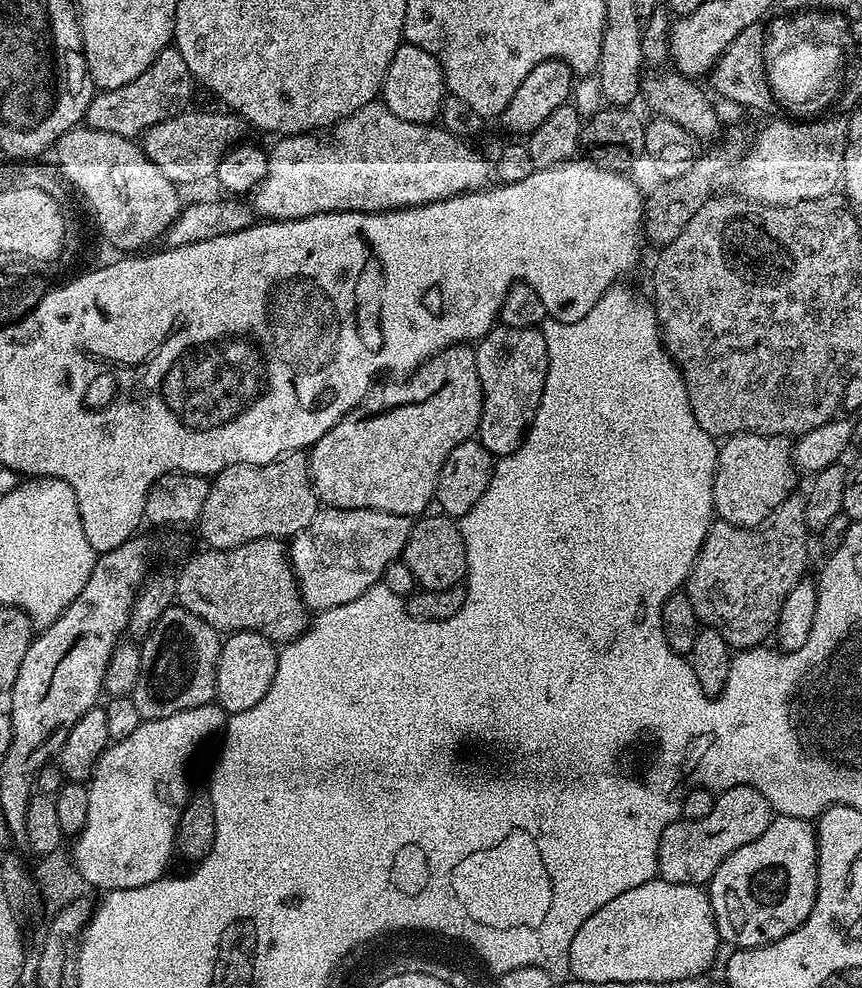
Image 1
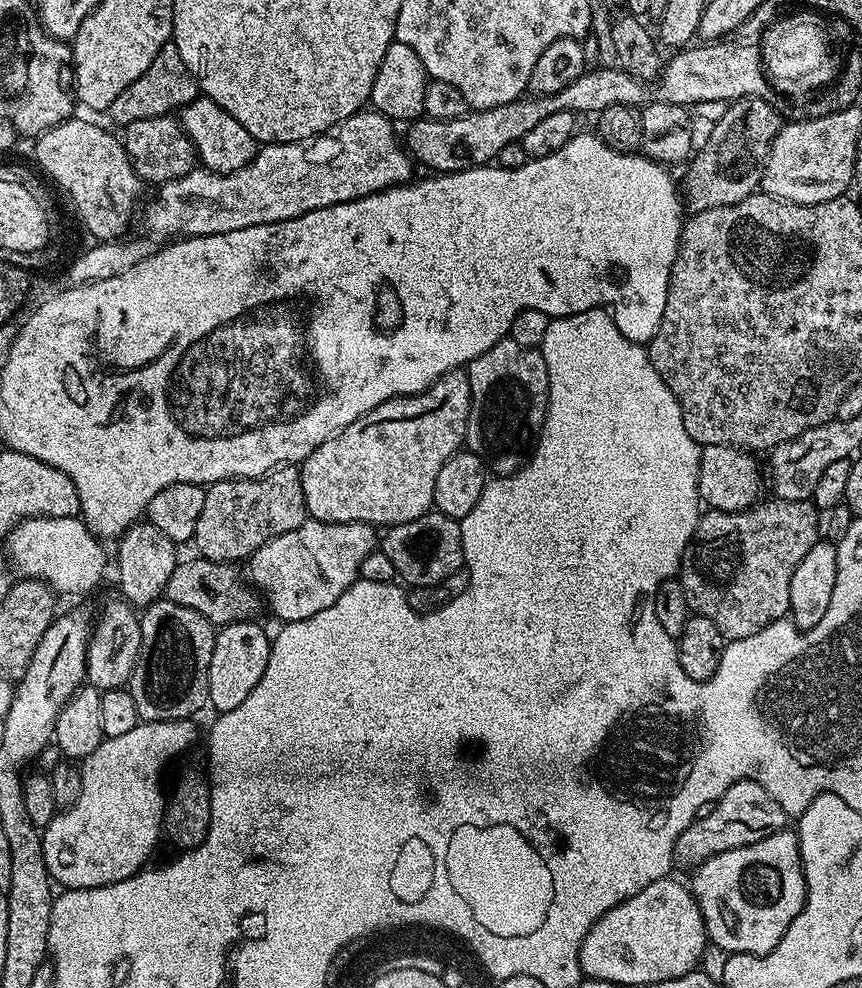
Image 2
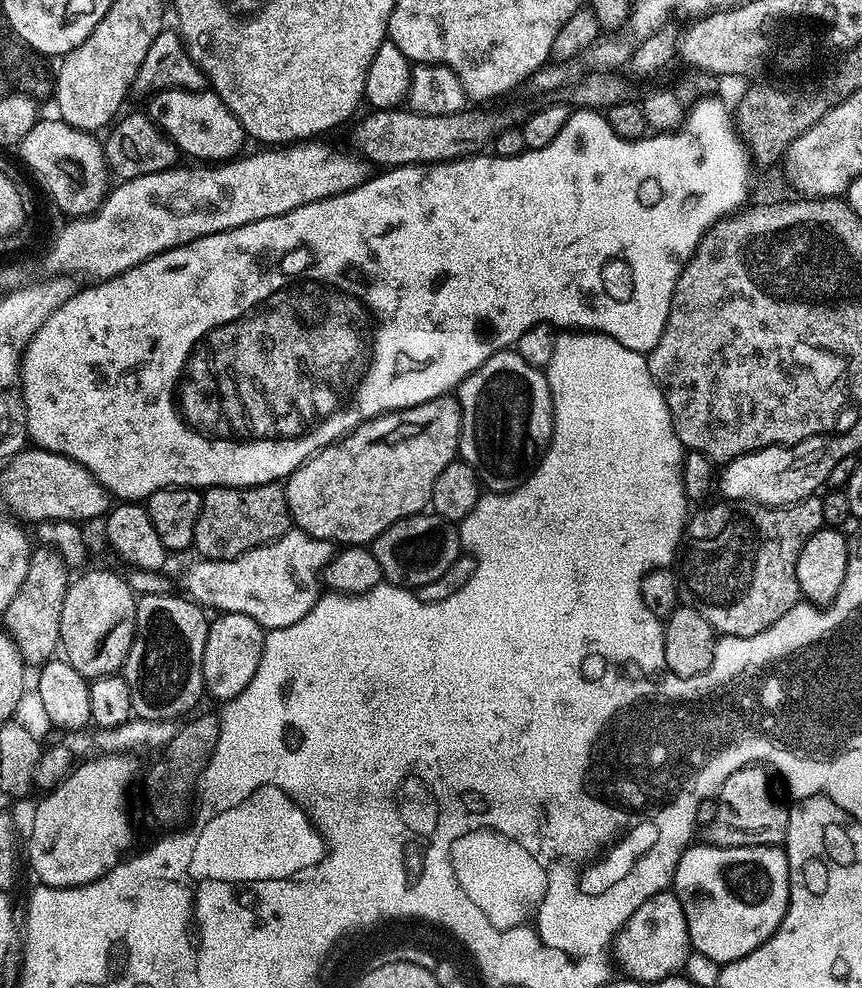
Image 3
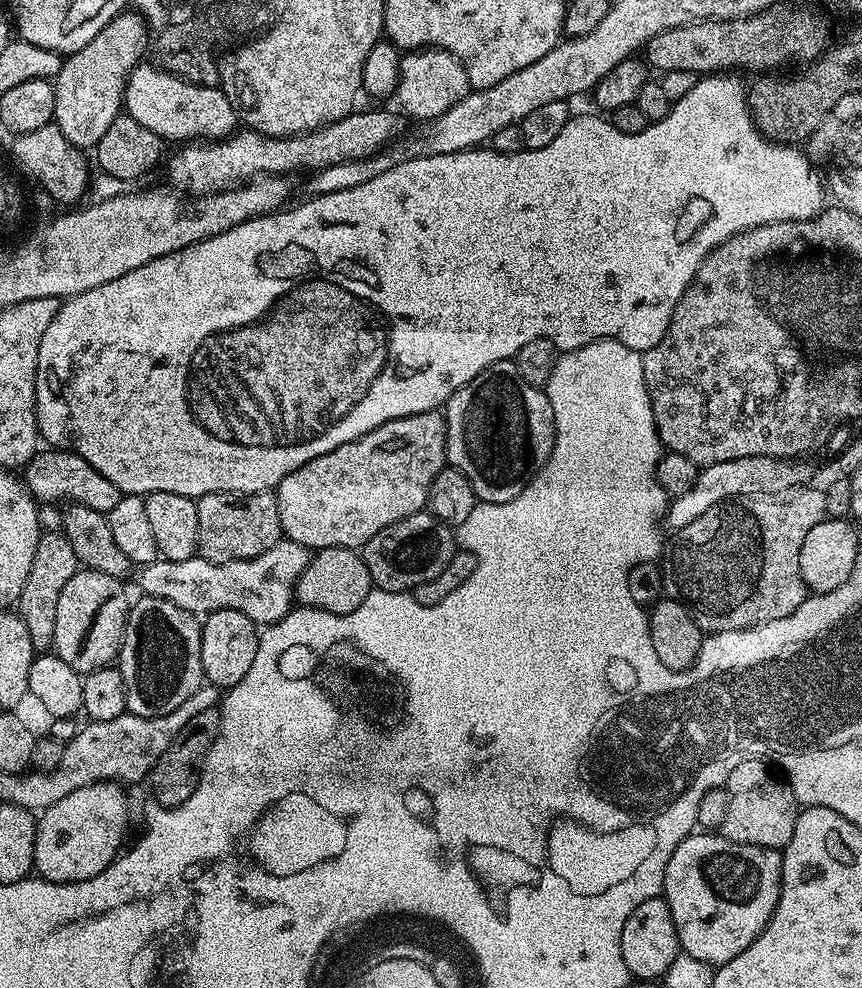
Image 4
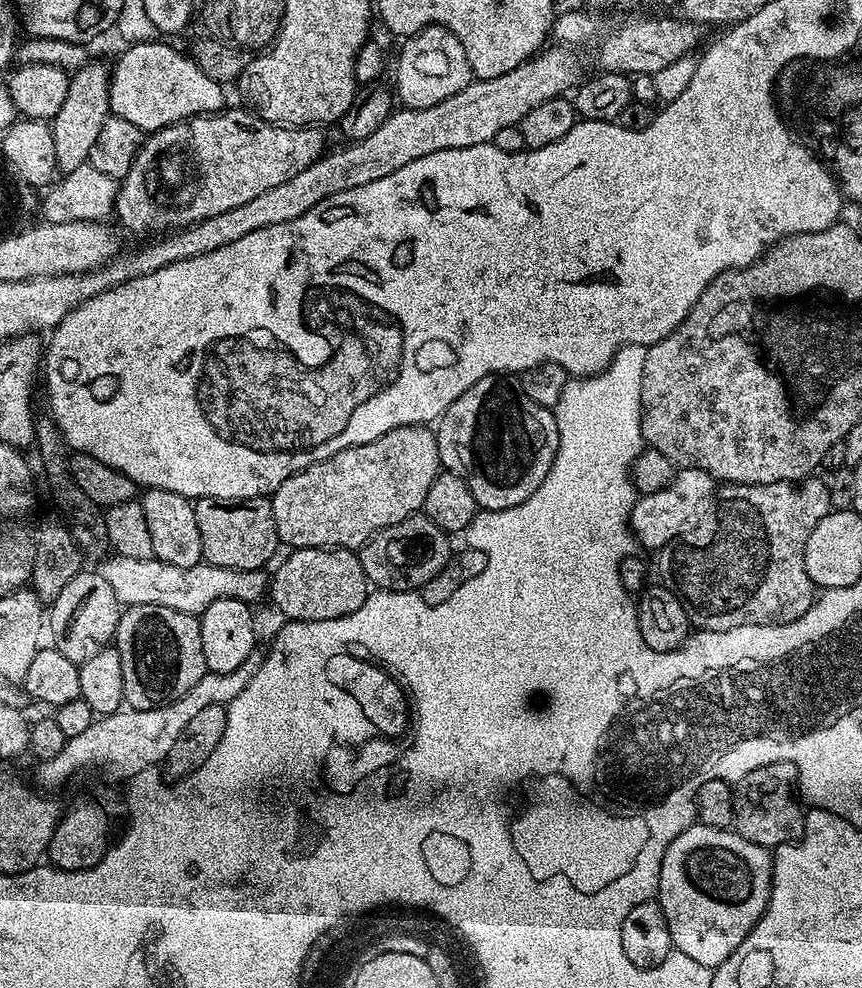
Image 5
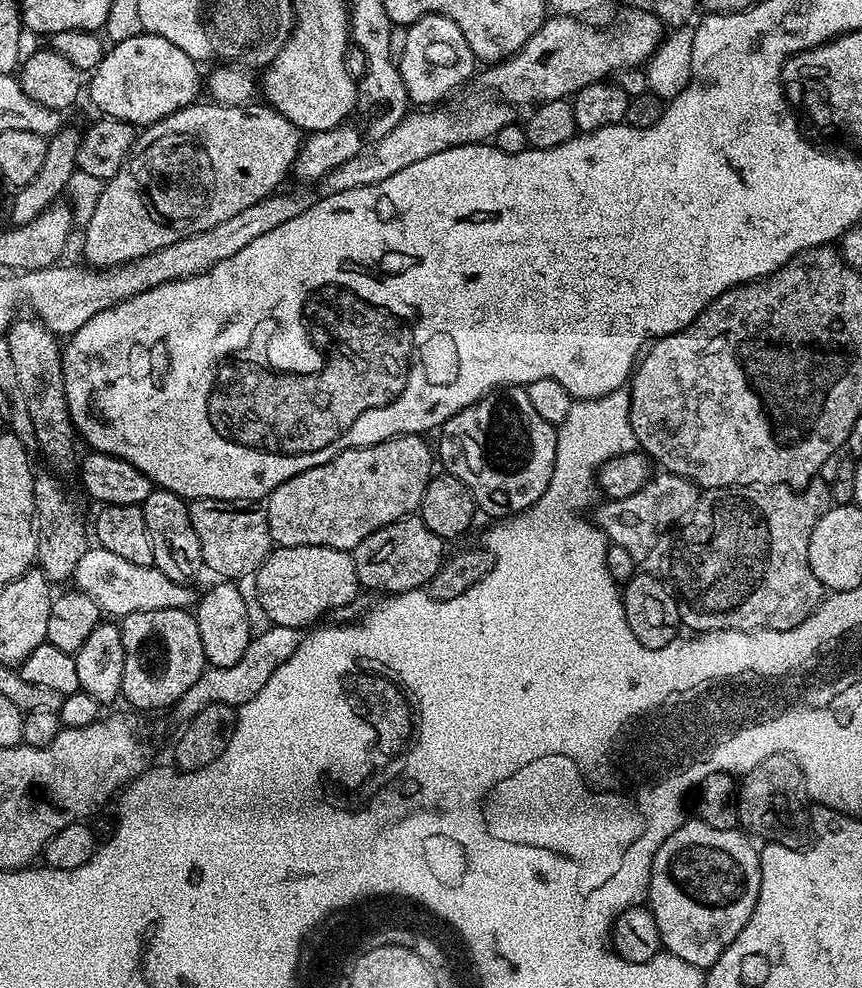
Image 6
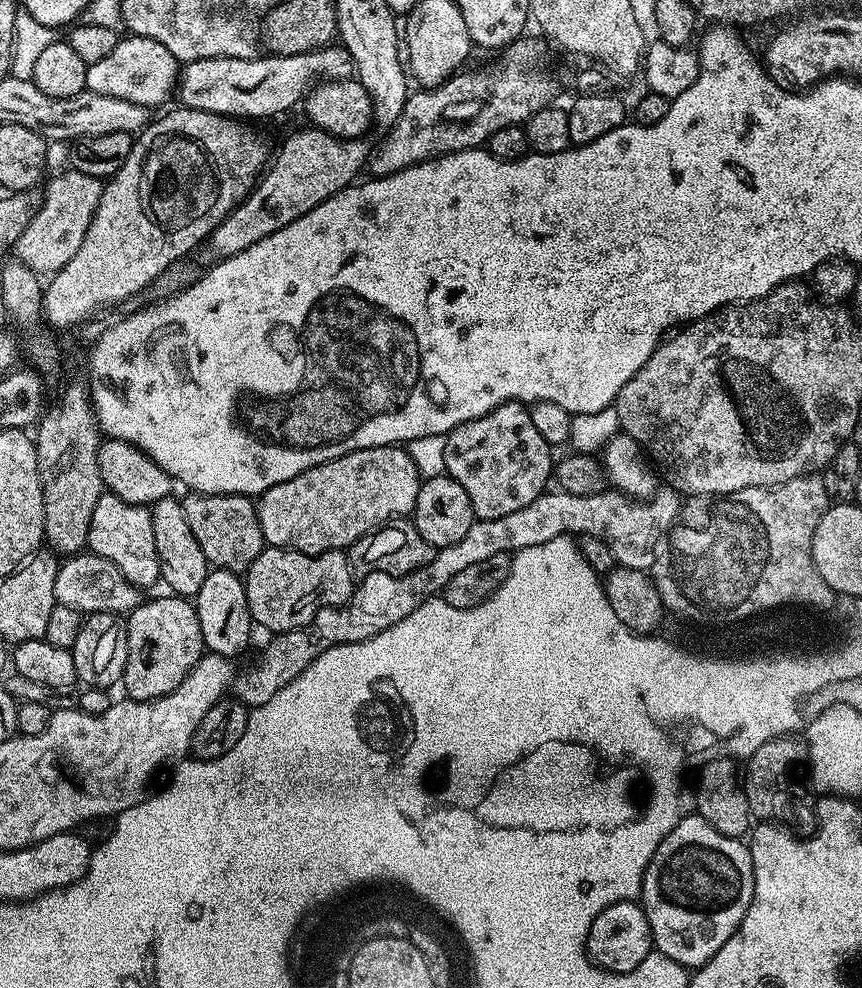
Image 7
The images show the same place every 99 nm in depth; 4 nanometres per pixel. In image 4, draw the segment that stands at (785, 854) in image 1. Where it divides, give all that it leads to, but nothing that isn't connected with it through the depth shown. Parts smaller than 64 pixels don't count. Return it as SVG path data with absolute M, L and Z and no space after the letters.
M720 834L700 835L688 836L674 850L662 896L670 906L683 955L719 966L738 958L772 921L780 901L782 856L775 848L735 844Z

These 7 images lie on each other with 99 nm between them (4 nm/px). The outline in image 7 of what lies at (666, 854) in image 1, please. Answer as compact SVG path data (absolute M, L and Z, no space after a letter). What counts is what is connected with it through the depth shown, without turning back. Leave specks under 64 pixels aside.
M792 734L779 736L758 746L758 750L754 750L754 754L747 757L746 764L748 773L743 773L742 787L753 817L760 822L783 826L800 838L813 835L818 827L818 821L814 799L812 800L813 793L806 783L805 741Z

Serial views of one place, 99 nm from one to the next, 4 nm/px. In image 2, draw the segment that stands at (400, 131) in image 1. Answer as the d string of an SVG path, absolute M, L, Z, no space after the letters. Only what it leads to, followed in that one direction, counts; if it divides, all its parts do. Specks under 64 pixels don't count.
M361 110L355 112L350 118L346 118L342 122L338 122L330 130L320 133L319 136L313 136L311 140L301 140L299 144L266 144L257 151L253 160L246 166L242 166L242 170L234 170L230 174L223 176L217 172L209 172L203 166L193 168L190 174L186 174L182 178L174 178L170 182L159 185L155 189L156 197L145 203L142 208L142 216L144 212L144 228L145 233L151 234L156 238L165 238L164 236L172 236L168 238L187 238L190 236L213 236L214 234L226 234L230 230L242 230L246 226L254 226L255 224L273 224L274 222L282 222L290 218L298 218L307 212L314 210L322 210L326 206L334 206L342 202L350 202L357 200L363 196L369 196L375 192L381 192L387 188L395 188L398 184L407 184L413 179L412 164L414 160L406 151L405 145L396 137L393 121L375 110Z

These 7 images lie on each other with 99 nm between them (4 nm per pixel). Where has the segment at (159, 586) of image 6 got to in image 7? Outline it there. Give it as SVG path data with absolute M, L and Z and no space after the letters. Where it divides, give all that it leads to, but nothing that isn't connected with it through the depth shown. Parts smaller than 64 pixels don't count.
M89 552L67 557L60 565L55 578L55 598L57 603L77 609L83 615L110 613L124 616L132 612L142 602L142 592L129 582L112 562Z

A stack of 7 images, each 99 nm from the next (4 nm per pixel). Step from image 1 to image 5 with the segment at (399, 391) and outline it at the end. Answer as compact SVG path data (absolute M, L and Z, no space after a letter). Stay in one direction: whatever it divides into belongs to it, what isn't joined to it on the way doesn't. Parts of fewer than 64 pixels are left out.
M407 424L401 428L395 428L378 438L374 438L374 442L355 444L354 447L342 450L330 458L319 460L319 462L312 464L309 468L304 468L301 472L295 472L293 476L286 478L286 482L282 482L282 486L278 486L275 492L271 493L270 499L272 509L274 510L274 522L276 523L280 543L284 546L289 544L287 547L292 550L298 548L350 548L359 550L372 539L375 533L381 532L384 528L394 526L398 522L402 522L408 516L417 515L423 509L426 502L426 490L430 490L434 478L440 475L441 471L442 465L440 455L438 454L436 433L431 427L423 424Z

